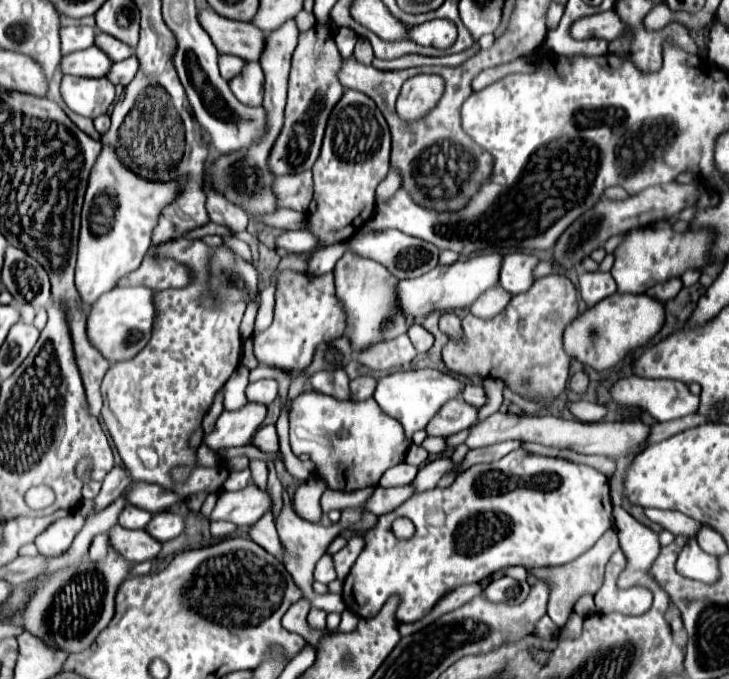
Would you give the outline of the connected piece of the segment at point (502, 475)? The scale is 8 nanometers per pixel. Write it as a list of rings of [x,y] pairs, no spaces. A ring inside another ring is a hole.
[[[527,450],[509,452],[505,458],[501,458],[497,462],[471,466],[469,470],[461,472],[449,488],[443,488],[443,490],[441,488],[433,488],[433,490],[427,490],[425,494],[413,494],[399,508],[395,508],[393,512],[381,516],[379,524],[373,530],[363,534],[365,546],[363,546],[359,558],[355,560],[355,564],[351,566],[349,576],[343,582],[343,602],[353,614],[357,614],[361,618],[373,618],[373,616],[379,614],[379,610],[383,608],[383,604],[391,596],[399,596],[399,606],[397,606],[397,612],[395,612],[397,622],[415,622],[415,620],[423,618],[425,614],[429,614],[429,610],[433,610],[433,606],[439,602],[439,598],[443,598],[447,592],[451,592],[451,590],[455,590],[457,586],[463,586],[463,584],[481,582],[483,578],[491,576],[493,572],[497,572],[503,566],[561,566],[561,564],[573,562],[575,558],[585,554],[589,548],[593,548],[593,544],[603,536],[603,532],[613,526],[611,524],[611,510],[613,510],[613,506],[611,506],[611,498],[609,498],[609,480],[607,480],[605,474],[597,472],[595,468],[585,466],[585,464],[575,464],[575,462],[569,462],[569,460],[561,460],[561,458],[537,456],[537,454],[531,454]],[[401,516],[409,518],[415,524],[415,534],[409,540],[405,540],[405,542],[395,542],[395,534],[391,530],[391,522],[395,518],[401,518]]]

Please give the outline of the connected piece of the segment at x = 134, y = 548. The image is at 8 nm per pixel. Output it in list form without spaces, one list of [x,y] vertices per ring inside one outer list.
[[[117,524],[107,534],[111,548],[127,562],[145,562],[161,552],[161,542],[151,538],[145,530],[125,530]]]

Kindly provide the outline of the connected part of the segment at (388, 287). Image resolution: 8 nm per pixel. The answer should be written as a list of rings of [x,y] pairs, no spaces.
[[[345,250],[345,254],[335,264],[333,272],[335,272],[337,296],[343,302],[347,314],[347,326],[349,326],[347,336],[357,352],[373,342],[391,340],[407,332],[407,320],[399,310],[397,292],[395,292],[397,278],[393,278],[385,266],[369,258],[361,258],[351,250]]]

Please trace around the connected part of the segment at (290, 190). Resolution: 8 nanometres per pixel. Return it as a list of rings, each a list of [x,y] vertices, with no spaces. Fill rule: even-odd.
[[[305,170],[301,174],[277,176],[273,190],[277,194],[279,208],[291,208],[297,212],[305,212],[313,198],[311,170]]]

